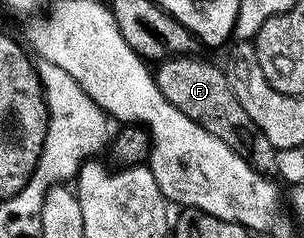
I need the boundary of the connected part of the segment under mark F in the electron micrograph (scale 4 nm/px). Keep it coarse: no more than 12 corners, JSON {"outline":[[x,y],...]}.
{"outline":[[194,54],[153,77],[180,114],[277,173],[278,149],[236,102],[225,71]]}

